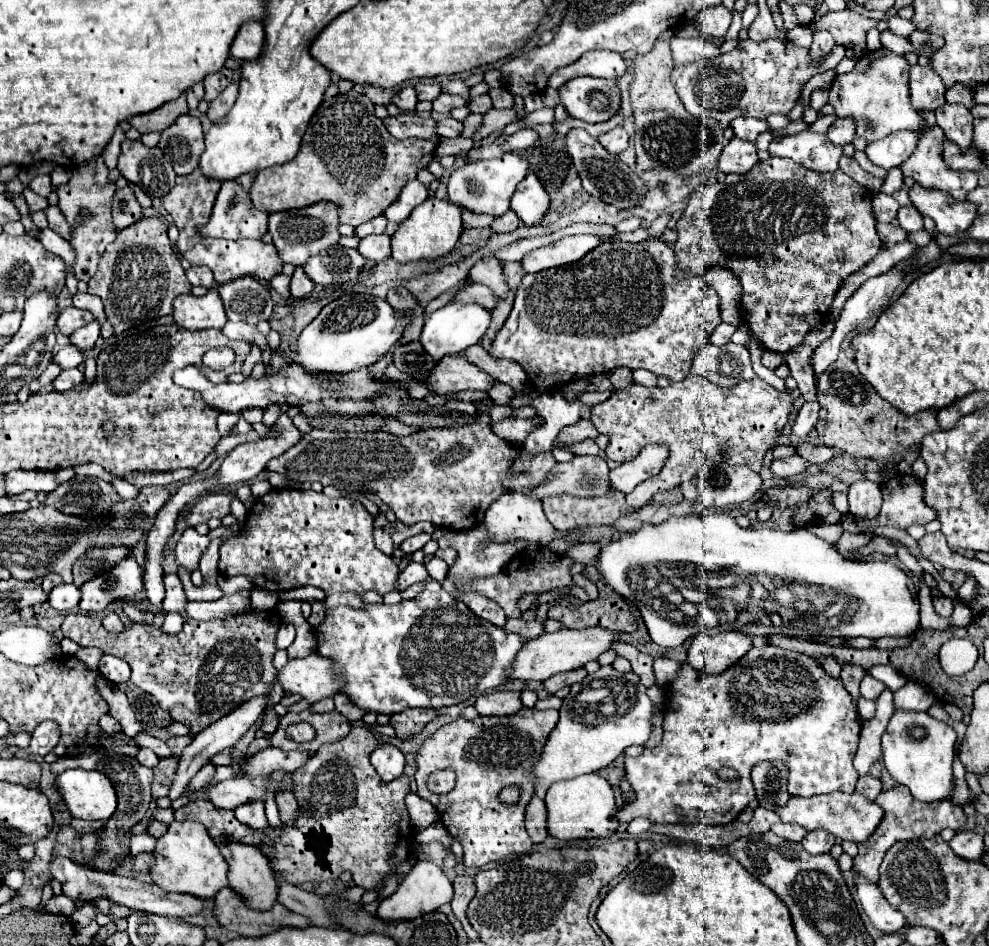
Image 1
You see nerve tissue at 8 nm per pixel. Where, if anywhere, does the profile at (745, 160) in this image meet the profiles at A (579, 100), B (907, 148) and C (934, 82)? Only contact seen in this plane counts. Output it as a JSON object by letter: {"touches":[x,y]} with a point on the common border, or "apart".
{"A":"apart","B":"apart","C":"apart"}

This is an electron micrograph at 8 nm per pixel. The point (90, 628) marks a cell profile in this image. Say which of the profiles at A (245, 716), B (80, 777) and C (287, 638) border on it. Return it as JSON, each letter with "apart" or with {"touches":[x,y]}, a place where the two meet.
{"A":{"touches":[229,713]},"B":"apart","C":{"touches":[276,636]}}

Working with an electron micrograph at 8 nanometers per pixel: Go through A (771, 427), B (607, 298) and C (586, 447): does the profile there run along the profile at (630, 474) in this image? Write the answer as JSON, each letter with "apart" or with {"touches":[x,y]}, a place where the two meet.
{"A":{"touches":[657,472]},"B":"apart","C":"apart"}

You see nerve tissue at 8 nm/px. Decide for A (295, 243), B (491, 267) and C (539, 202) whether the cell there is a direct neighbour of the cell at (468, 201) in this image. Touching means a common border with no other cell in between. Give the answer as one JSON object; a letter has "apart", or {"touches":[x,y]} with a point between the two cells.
{"A":"apart","B":"apart","C":{"touches":[515,189]}}

